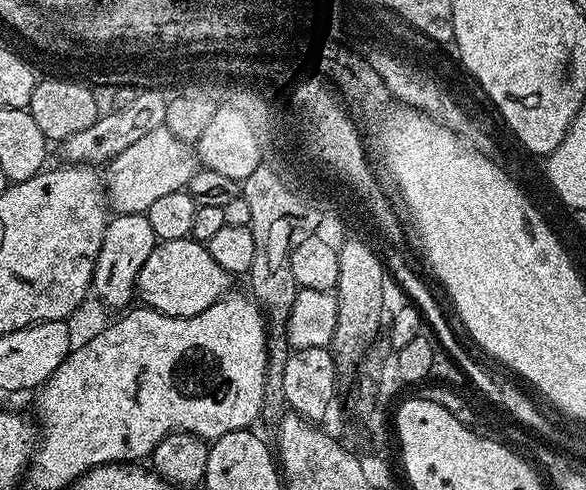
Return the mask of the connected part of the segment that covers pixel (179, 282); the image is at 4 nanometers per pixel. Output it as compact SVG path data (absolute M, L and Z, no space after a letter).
M191 237L181 238L155 245L152 256L144 260L144 268L140 268L138 273L136 294L146 301L143 303L149 309L177 318L191 318L216 304L231 289L230 282L231 275L212 260L209 249L203 243Z

